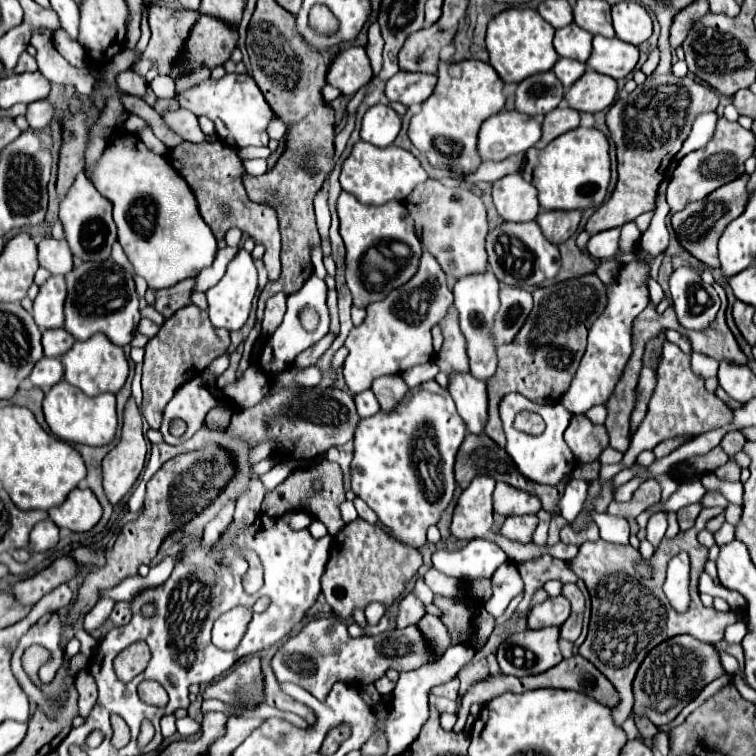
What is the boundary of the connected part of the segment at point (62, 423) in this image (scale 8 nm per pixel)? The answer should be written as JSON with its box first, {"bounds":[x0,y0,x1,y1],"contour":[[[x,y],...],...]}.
{"bounds":[44,380,118,446],"contour":[[[66,380],[52,386],[52,390],[44,396],[44,416],[46,422],[58,438],[74,444],[86,446],[104,446],[110,444],[116,436],[118,428],[118,414],[116,414],[116,396],[114,394],[100,394],[96,398],[88,398],[82,390],[76,390]]]}

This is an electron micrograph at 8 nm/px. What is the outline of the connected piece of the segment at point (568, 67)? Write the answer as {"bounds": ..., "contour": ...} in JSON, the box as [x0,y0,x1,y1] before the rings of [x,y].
{"bounds":[552,58,586,90],"contour":[[[560,58],[560,60],[554,64],[554,68],[552,68],[552,72],[554,72],[556,78],[564,84],[566,90],[584,74],[584,70],[586,70],[586,64],[582,64],[582,62],[572,62],[572,60],[568,60],[568,58]]]}

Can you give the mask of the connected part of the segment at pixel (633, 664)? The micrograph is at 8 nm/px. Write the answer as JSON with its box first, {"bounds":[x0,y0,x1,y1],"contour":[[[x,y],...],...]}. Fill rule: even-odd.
{"bounds":[568,508,738,726],"contour":[[[702,508],[700,516],[696,518],[696,524],[688,531],[680,532],[676,538],[663,538],[654,560],[650,562],[650,570],[652,570],[652,578],[644,578],[642,574],[638,574],[636,564],[644,562],[642,554],[628,546],[622,544],[612,544],[612,542],[584,542],[580,546],[580,552],[574,560],[568,562],[568,566],[586,582],[588,592],[592,596],[592,618],[590,618],[590,630],[588,630],[588,638],[584,640],[584,644],[580,646],[580,654],[584,658],[588,658],[618,690],[620,694],[620,702],[618,706],[612,708],[612,718],[616,726],[622,726],[624,720],[630,716],[632,712],[632,680],[634,674],[638,670],[638,666],[642,664],[644,656],[658,646],[660,642],[678,636],[678,634],[690,634],[702,642],[708,644],[718,644],[724,640],[724,630],[726,626],[734,624],[738,620],[738,614],[734,610],[730,612],[718,612],[714,608],[704,608],[700,602],[699,593],[692,596],[692,589],[698,590],[698,579],[706,560],[708,560],[708,548],[704,548],[697,535],[706,526],[706,522],[718,514],[722,514],[722,508]],[[680,551],[687,551],[690,554],[691,570],[690,570],[690,608],[686,612],[676,612],[662,586],[666,578],[666,566],[669,560]]]}

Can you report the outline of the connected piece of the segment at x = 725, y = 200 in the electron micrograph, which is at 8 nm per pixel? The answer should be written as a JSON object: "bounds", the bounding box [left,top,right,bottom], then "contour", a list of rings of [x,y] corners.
{"bounds":[672,174,748,268],"contour":[[[742,174],[736,180],[732,180],[732,182],[724,184],[724,186],[720,186],[720,188],[716,188],[706,198],[698,200],[698,202],[688,202],[688,206],[684,210],[680,210],[680,212],[676,212],[672,216],[672,226],[676,230],[676,236],[678,236],[680,244],[694,258],[698,258],[700,262],[708,264],[710,268],[718,268],[720,266],[718,250],[716,250],[716,244],[718,244],[720,234],[746,208],[746,202],[748,202],[748,188],[746,188],[746,184],[748,184],[748,174]]]}

